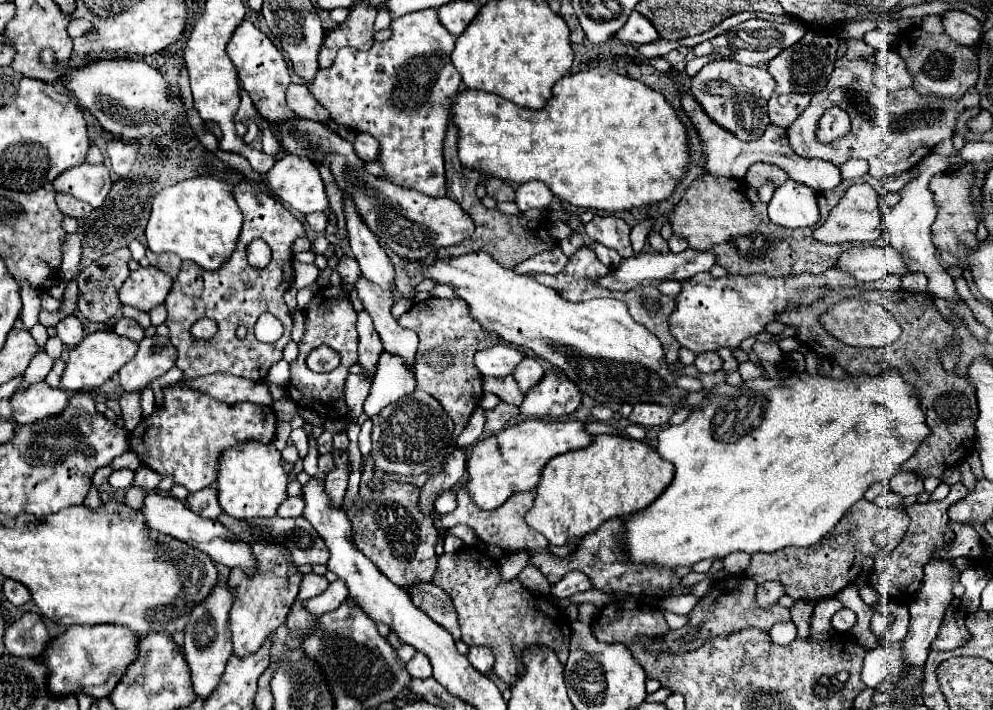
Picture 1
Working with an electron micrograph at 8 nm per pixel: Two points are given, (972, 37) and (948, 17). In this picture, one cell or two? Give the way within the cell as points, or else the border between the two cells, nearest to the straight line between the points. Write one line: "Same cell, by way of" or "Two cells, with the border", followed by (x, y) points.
Same cell, by way of (970, 35), (964, 25)

